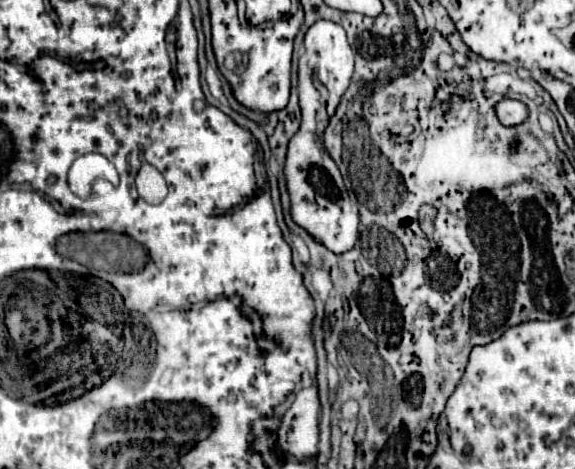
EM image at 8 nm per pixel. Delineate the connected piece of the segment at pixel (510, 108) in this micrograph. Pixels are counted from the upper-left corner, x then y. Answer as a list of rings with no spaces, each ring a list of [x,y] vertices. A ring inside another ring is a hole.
[[[502,99],[496,105],[496,113],[498,113],[498,119],[500,119],[502,125],[514,127],[514,125],[520,125],[520,123],[526,121],[528,107],[522,101],[516,101],[516,99]]]

